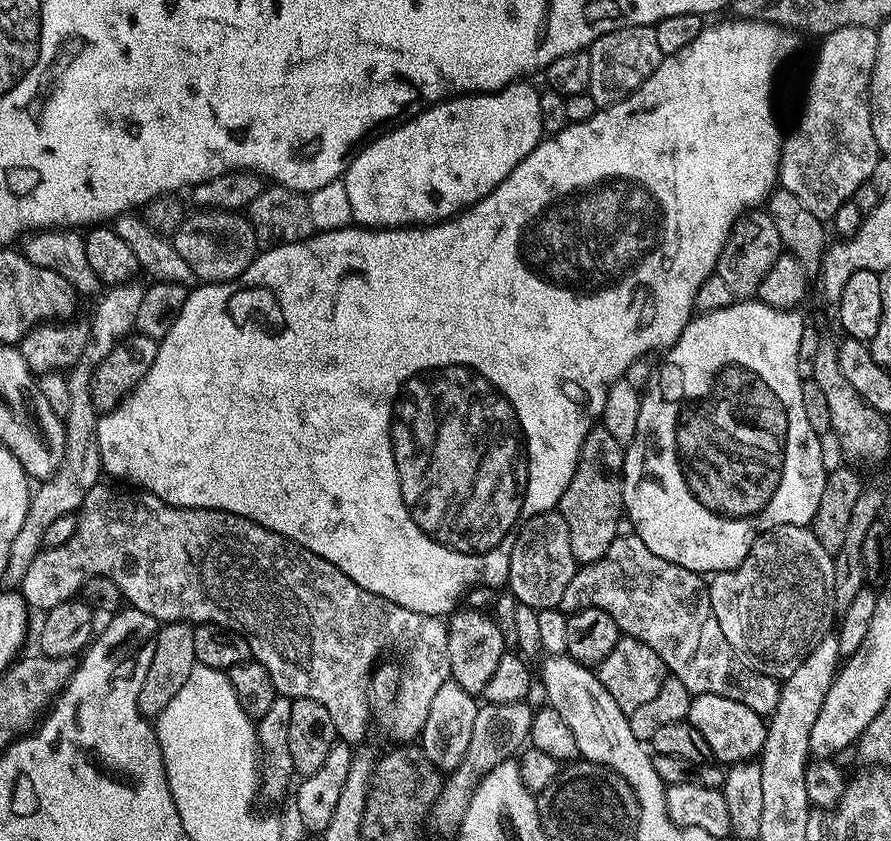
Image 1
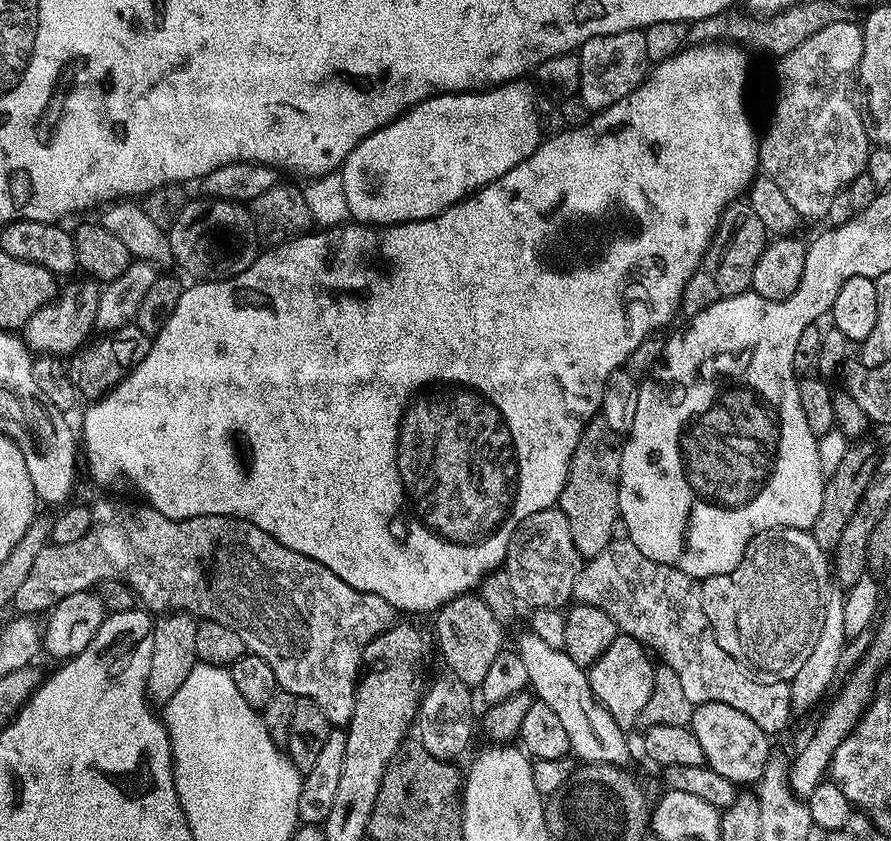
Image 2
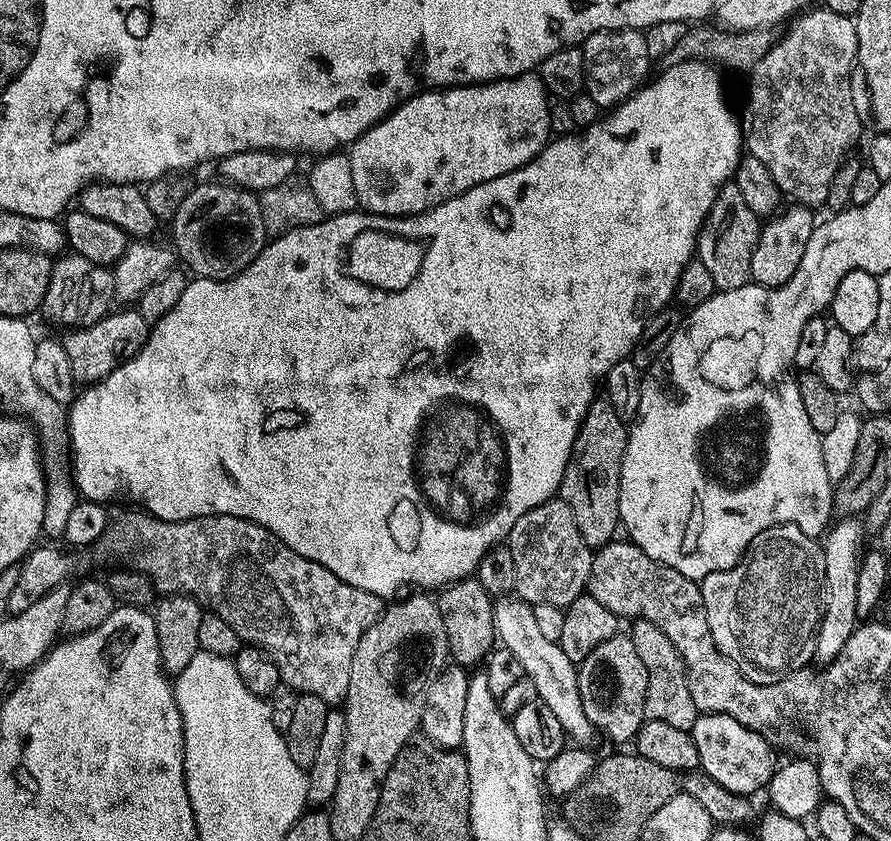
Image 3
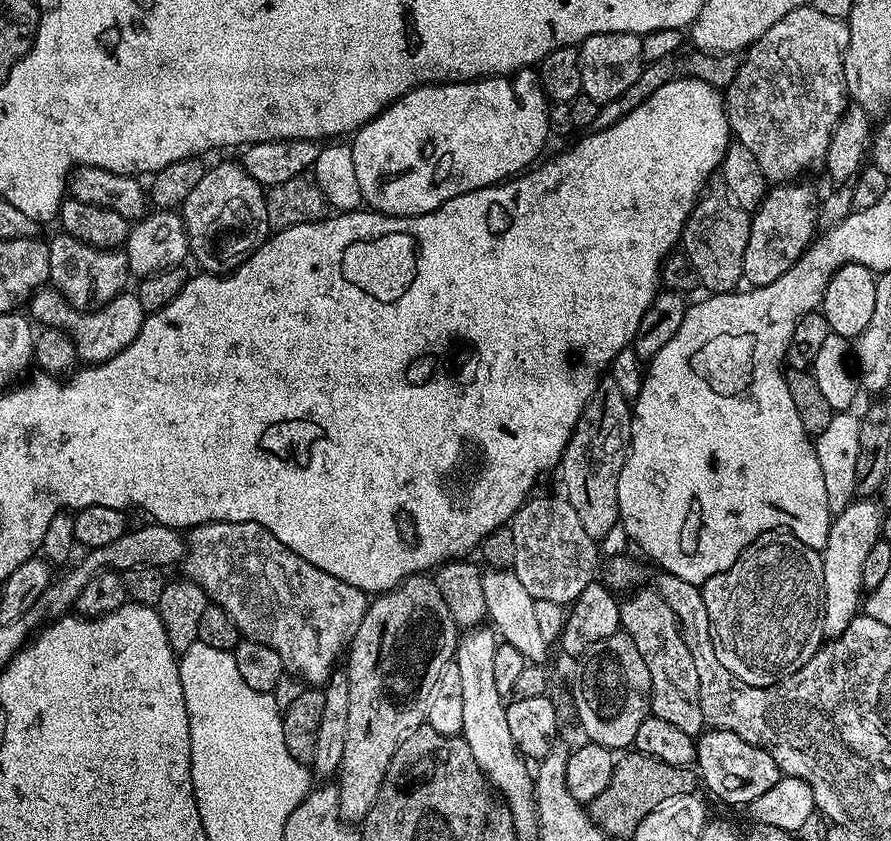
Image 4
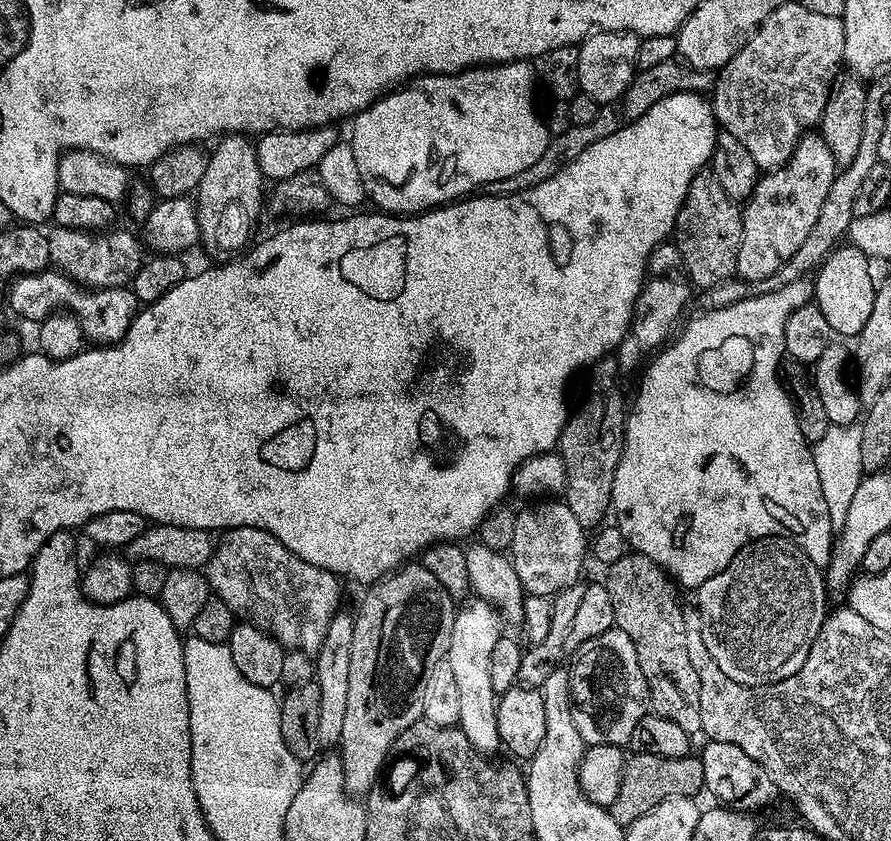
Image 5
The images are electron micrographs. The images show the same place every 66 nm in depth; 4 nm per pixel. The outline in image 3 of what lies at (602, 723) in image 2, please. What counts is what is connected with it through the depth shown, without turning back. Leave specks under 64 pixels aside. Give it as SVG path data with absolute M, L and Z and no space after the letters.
M509 594L499 597L493 603L494 620L496 626L496 639L506 650L510 650L514 654L514 658L518 658L518 662L522 662L522 670L525 677L533 680L537 687L539 700L546 706L550 706L550 710L554 710L554 715L558 717L558 722L562 722L565 733L569 737L572 736L573 741L588 742L591 736L594 736L594 729L591 722L586 718L586 710L582 706L582 698L580 697L580 677L578 675L577 665L572 663L570 658L566 658L566 654L560 649L559 644L550 642L550 638L546 638L534 619L534 610L531 604L527 604L525 600L517 598L515 595Z

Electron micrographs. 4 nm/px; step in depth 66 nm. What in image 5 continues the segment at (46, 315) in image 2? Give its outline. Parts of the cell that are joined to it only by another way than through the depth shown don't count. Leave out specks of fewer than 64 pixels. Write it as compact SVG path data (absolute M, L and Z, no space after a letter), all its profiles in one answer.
M121 226L103 232L83 232L53 227L48 232L50 261L75 284L85 288L122 288L131 285L132 276L141 266L141 241Z

